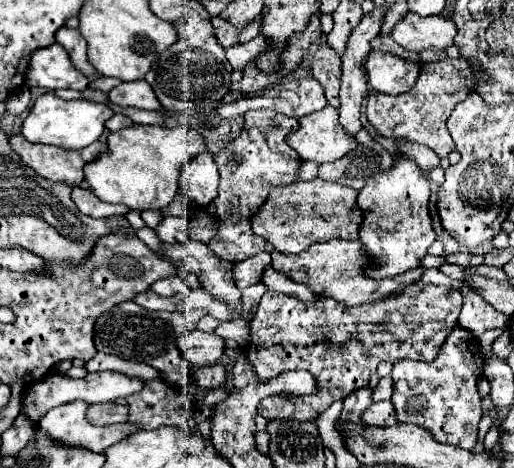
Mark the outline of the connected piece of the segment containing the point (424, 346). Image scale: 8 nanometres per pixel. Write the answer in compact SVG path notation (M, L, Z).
M408 285L402 295L394 299L384 299L376 303L368 303L368 307L346 307L328 297L318 297L316 303L302 303L296 297L266 291L258 303L258 311L250 321L250 341L246 357L256 373L260 373L262 381L270 381L284 371L306 369L316 379L318 391L306 397L280 397L272 395L262 399L258 405L258 413L272 419L296 419L296 421L314 421L322 411L326 411L334 401L348 397L352 391L366 387L370 375L376 371L380 361L398 361L398 359L414 359L432 363L438 357L442 343L446 341L452 327L458 323L462 305L462 295L456 289L440 287L440 285Z

